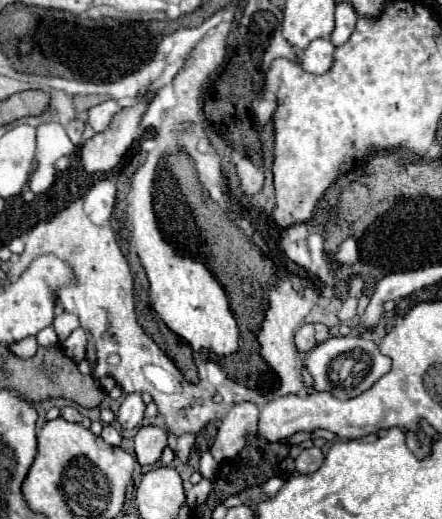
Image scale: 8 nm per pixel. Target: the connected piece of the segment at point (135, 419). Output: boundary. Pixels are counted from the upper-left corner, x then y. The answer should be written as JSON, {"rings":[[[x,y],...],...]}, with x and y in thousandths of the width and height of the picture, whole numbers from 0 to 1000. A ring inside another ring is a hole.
{"rings":[[[292,759],[265,794],[265,813],[274,817],[278,829],[301,829],[324,813],[324,790],[328,778],[319,771],[319,759]]]}

